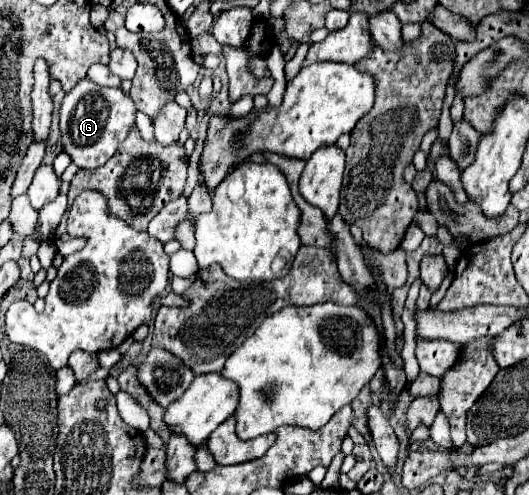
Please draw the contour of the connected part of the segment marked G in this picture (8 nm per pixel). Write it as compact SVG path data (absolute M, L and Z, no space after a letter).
M85 78L65 96L59 110L63 150L79 168L99 168L119 150L119 144L135 126L135 116L137 106L121 88L103 88Z

